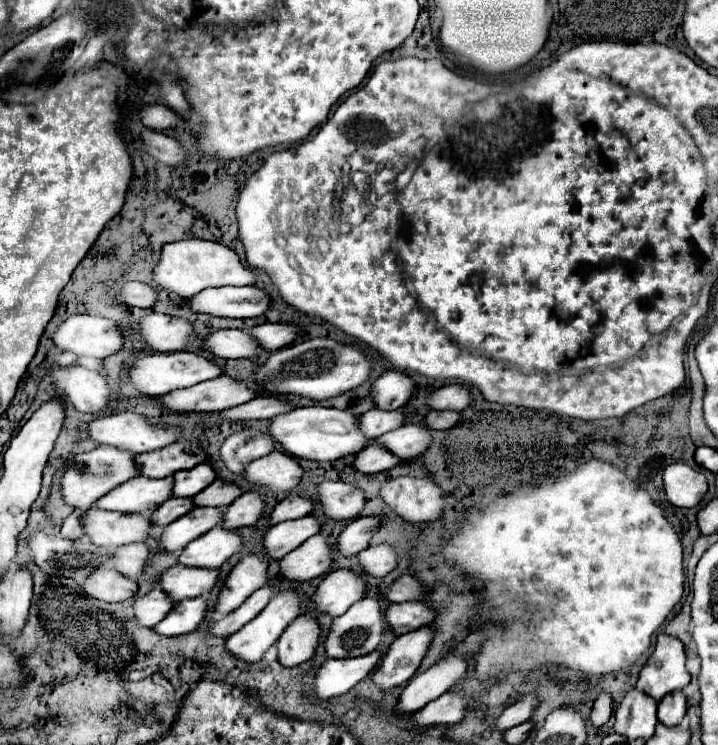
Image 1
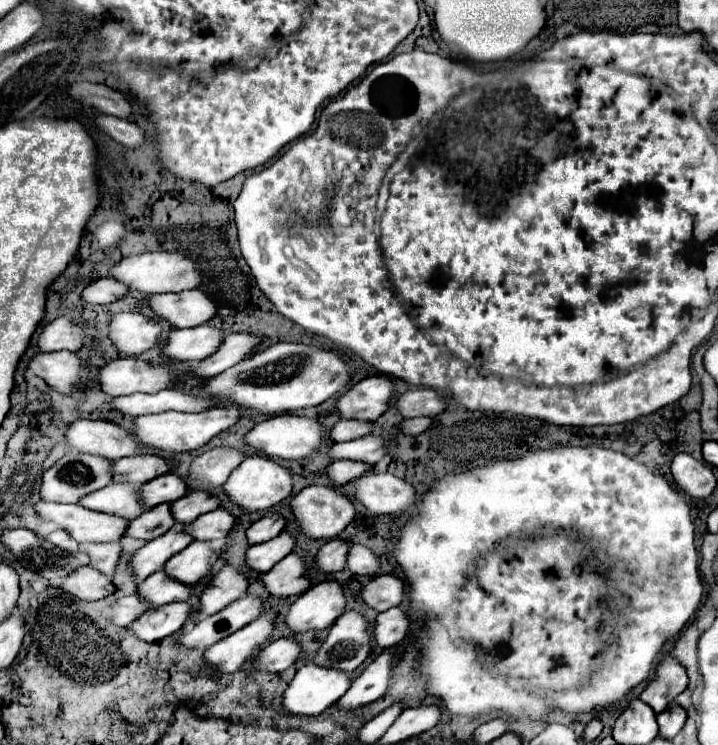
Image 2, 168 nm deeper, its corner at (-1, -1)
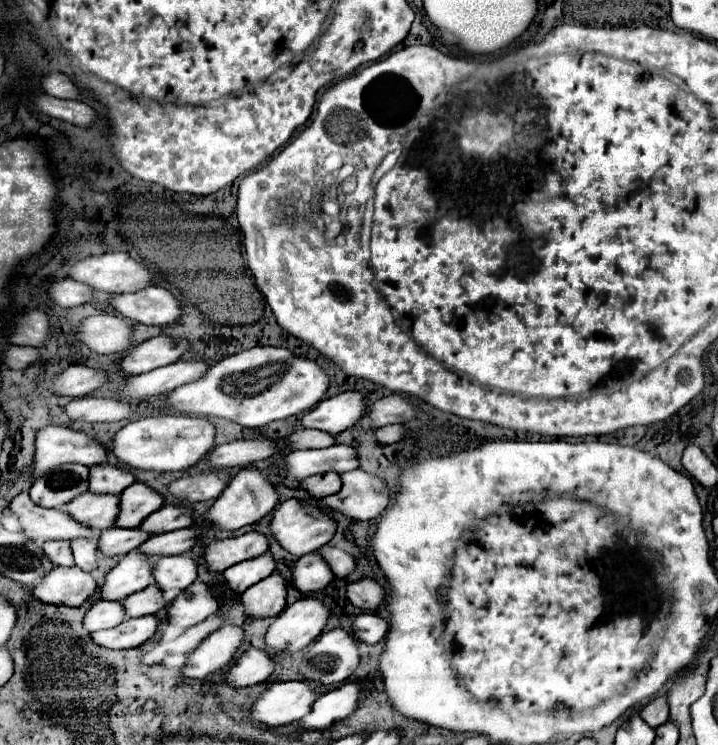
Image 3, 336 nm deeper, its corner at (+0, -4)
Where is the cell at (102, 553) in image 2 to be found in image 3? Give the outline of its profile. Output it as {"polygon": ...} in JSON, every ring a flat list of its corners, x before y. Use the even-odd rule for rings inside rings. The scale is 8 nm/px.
{"polygon":[[71,540,71,552,75,556,75,566,79,566,85,572,91,572,97,568,97,560,101,558,101,552,97,548,97,540]]}

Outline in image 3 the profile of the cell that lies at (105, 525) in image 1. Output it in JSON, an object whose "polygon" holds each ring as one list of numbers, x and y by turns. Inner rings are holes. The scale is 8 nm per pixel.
{"polygon":[[21,492,15,496,9,504,9,508,17,514,21,530,29,540,73,540,73,538,95,538,93,528,85,528,83,524,77,524,71,516,67,516,59,508,43,508,33,504,27,492]]}

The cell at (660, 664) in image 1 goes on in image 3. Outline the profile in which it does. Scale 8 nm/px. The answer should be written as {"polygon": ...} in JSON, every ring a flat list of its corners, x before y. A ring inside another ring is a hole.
{"polygon":[[657,696,653,702,649,702,649,704,641,710,641,718,643,718,651,728,657,728,657,726,665,724,665,722,669,720,667,698,665,698,665,696]]}

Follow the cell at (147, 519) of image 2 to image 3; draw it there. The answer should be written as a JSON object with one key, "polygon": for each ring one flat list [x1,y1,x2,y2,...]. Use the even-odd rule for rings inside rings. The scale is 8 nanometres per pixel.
{"polygon":[[105,528,99,536,99,548,105,556,125,556,149,538,139,528]]}

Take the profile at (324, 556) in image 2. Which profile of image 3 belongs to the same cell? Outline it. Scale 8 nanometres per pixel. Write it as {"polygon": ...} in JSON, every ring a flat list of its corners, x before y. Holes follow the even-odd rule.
{"polygon":[[315,552,301,556,291,568,291,582,293,582,293,588,299,592,323,590,333,578,335,576,325,564,325,560]]}

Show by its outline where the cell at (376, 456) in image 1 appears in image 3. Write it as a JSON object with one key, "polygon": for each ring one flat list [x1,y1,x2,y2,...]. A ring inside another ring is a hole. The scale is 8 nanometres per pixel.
{"polygon":[[335,472,317,474,317,476,313,476,313,478,305,478,305,480,301,482,301,488,307,490,313,498,321,500,321,498,325,498,325,496,329,496,329,494,339,492,339,488,341,488,341,478,339,478,339,474,335,474]]}

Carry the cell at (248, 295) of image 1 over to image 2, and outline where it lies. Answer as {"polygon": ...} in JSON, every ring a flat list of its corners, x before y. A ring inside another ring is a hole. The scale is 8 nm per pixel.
{"polygon":[[202,289,152,295,150,307,176,327,196,327,208,323,218,313,210,293]]}

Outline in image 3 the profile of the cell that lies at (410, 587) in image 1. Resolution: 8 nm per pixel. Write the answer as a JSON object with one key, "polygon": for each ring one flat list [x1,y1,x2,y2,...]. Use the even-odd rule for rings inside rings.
{"polygon":[[363,578,363,580,351,582,347,586,347,598,353,606,357,606,361,610,373,610,383,602,385,592,375,580]]}

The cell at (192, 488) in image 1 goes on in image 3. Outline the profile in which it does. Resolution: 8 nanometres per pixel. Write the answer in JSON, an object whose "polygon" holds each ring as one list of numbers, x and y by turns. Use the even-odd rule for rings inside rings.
{"polygon":[[133,482,125,492,119,496,119,514,117,514,117,528,137,528,151,512,163,506,163,496,157,494,143,482]]}

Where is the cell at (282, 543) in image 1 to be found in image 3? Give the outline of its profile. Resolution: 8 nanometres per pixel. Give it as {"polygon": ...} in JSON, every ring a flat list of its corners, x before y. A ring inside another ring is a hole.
{"polygon":[[265,552,259,558,247,560,247,562,239,562,235,566,231,566,229,570,223,572,225,584,235,590,235,592,243,592,245,588,249,588,251,584,261,582,263,578,267,578,269,574,273,574,275,570,275,560,269,552]]}

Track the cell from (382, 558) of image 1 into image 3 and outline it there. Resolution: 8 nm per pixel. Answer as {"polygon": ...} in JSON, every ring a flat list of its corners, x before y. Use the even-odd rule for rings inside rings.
{"polygon":[[325,544,325,548,317,550,319,556,327,562,327,566,333,570,333,574,337,578,347,578,351,574,351,570,355,568,355,562,351,558,351,554,339,550,339,548,331,548]]}

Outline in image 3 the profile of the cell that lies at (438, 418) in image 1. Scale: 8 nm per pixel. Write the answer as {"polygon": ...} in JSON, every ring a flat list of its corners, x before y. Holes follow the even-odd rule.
{"polygon":[[393,424,393,426,383,426,383,428,377,428,375,430,375,438,379,444,393,444,397,440,401,440,403,436,403,426,399,424]]}

